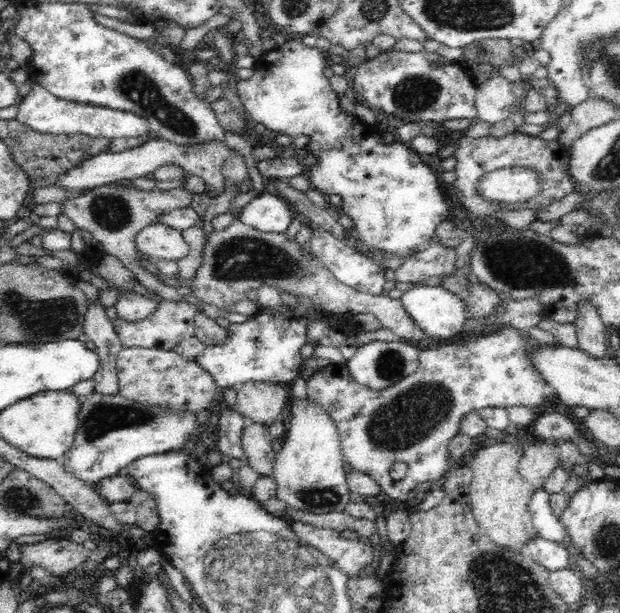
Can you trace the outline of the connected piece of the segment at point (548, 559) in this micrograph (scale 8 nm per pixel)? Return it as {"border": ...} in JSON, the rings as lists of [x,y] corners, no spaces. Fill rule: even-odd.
{"border":[[[537,535],[535,539],[528,542],[526,549],[527,553],[535,560],[535,563],[542,565],[549,572],[572,567],[569,564],[569,553],[572,549],[563,547],[562,543],[547,541]]]}

